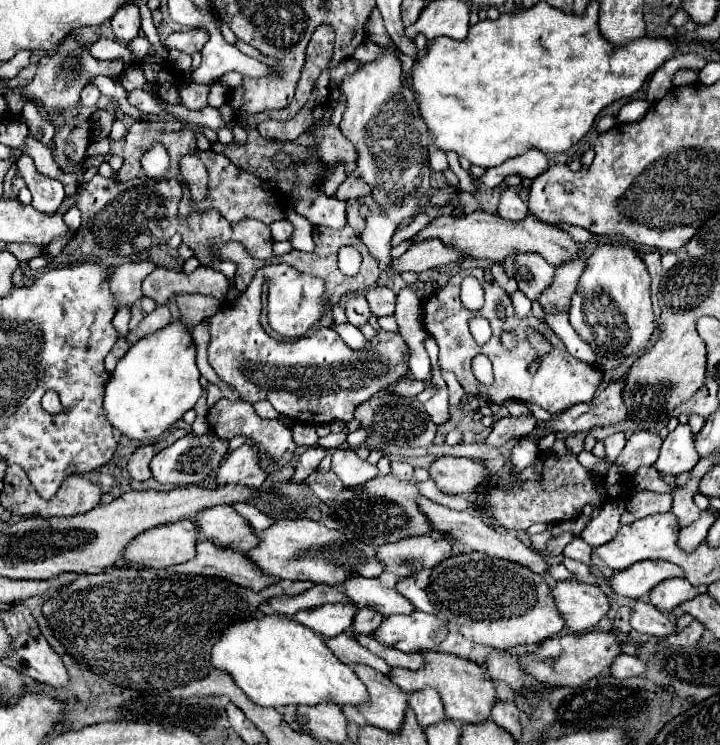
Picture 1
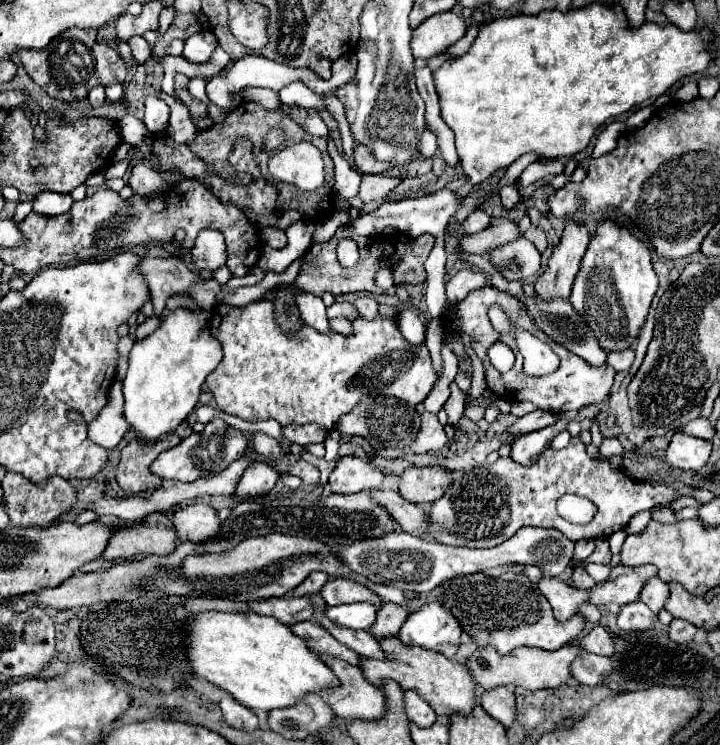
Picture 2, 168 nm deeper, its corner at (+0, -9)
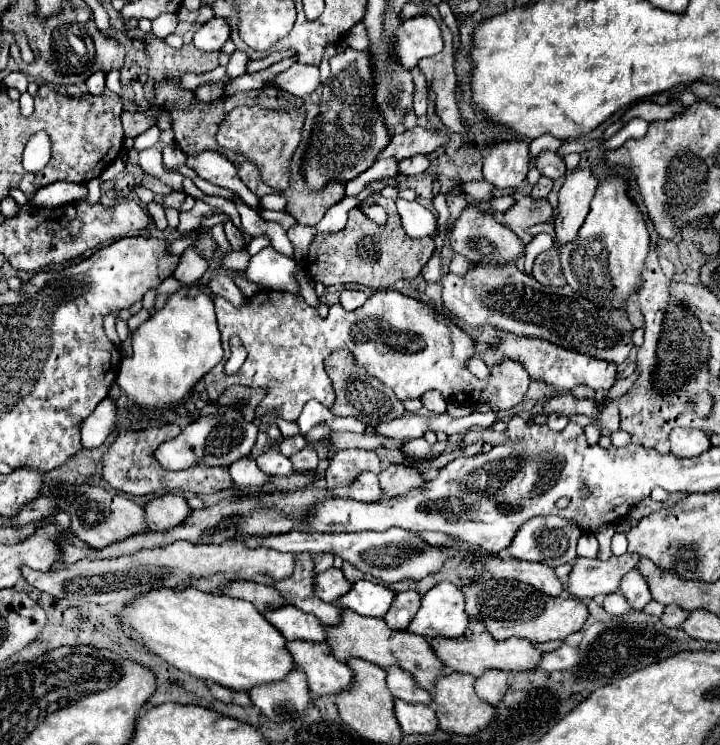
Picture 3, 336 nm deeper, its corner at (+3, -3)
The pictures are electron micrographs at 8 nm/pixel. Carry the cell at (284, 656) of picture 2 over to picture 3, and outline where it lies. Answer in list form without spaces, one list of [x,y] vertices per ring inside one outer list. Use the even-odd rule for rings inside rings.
[[[187,587],[185,591],[157,589],[141,595],[133,605],[125,607],[119,623],[131,625],[145,641],[145,645],[157,653],[163,661],[199,679],[215,681],[231,691],[249,693],[257,685],[279,683],[295,669],[295,659],[287,649],[287,639],[273,627],[249,601],[237,601],[227,595],[209,595]]]

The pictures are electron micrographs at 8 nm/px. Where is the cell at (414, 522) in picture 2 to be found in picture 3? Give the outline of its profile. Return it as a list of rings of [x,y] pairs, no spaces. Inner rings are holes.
[[[375,473],[359,475],[353,481],[353,487],[343,489],[341,495],[343,497],[351,497],[355,501],[363,501],[363,503],[375,503],[375,501],[385,499],[385,493],[383,493],[383,489],[379,485],[379,477]]]

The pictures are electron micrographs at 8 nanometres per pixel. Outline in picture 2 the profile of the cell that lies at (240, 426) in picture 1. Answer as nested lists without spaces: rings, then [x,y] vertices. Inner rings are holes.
[[[256,433],[252,439],[252,445],[258,451],[258,455],[262,455],[264,459],[278,459],[284,455],[280,443],[276,439],[264,435],[264,433]]]

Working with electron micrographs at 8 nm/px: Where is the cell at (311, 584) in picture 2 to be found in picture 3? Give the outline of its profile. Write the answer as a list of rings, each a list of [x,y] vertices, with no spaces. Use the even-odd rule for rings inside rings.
[[[321,553],[321,555],[315,555],[313,561],[315,561],[313,575],[319,575],[319,573],[327,571],[329,567],[333,567],[333,555],[325,555],[325,553]]]

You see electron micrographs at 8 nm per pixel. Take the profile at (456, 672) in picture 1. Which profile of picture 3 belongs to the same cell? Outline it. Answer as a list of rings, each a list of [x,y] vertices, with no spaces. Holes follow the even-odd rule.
[[[341,611],[341,615],[343,615],[341,627],[325,627],[329,631],[327,643],[333,651],[333,655],[341,663],[347,663],[353,657],[359,657],[359,659],[379,665],[385,671],[389,667],[397,665],[397,667],[409,671],[413,675],[413,679],[417,681],[417,685],[429,693],[433,691],[437,679],[445,675],[445,665],[441,665],[441,659],[437,659],[433,647],[429,645],[429,641],[425,637],[413,635],[409,631],[393,631],[387,627],[387,623],[383,619],[363,617],[353,611]]]

